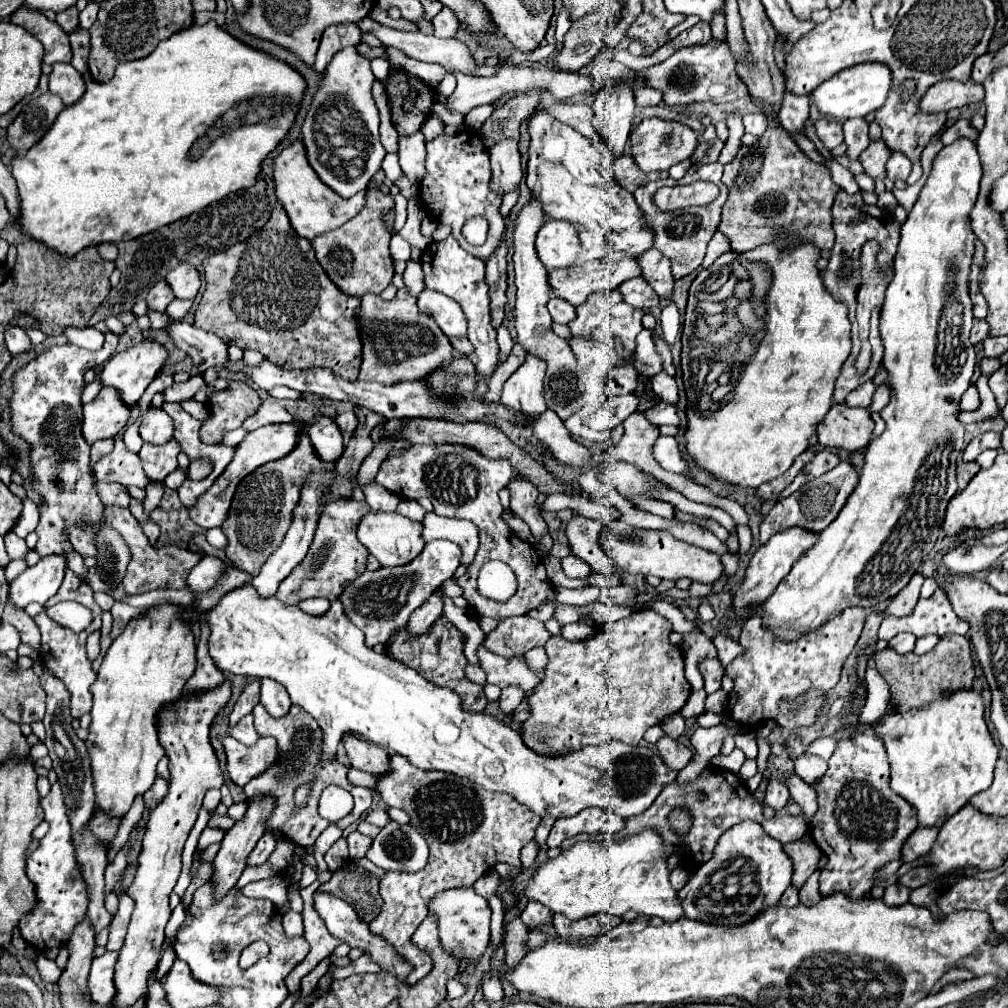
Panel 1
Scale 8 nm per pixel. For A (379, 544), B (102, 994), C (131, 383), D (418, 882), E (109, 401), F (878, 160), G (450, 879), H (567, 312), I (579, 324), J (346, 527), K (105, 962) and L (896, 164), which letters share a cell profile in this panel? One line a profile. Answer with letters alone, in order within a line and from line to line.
A
B K
C
D G
E
F
H
I
J
L

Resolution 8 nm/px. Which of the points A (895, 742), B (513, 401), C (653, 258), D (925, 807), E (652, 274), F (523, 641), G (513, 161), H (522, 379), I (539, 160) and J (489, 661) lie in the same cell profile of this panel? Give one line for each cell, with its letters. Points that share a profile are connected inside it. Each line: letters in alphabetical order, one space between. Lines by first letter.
A D
B H
C E
F
G
I
J

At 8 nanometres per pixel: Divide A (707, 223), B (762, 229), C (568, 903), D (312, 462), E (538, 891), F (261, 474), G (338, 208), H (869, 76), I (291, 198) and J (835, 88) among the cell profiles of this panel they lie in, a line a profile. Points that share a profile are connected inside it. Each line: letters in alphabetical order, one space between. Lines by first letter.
A
B
C E
D F
G I
H J

